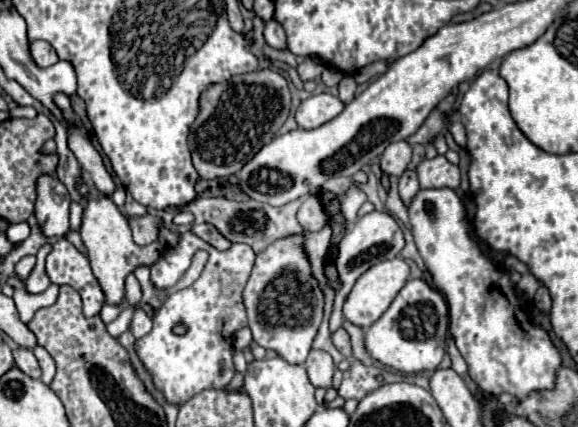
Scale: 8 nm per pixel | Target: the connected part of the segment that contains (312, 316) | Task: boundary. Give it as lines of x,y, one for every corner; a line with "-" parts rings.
301,236
277,240
265,252
257,254
253,272
243,290
243,304
247,308
253,340
265,350
277,352
289,364
305,362
323,318
323,294
319,284
311,278
301,242

